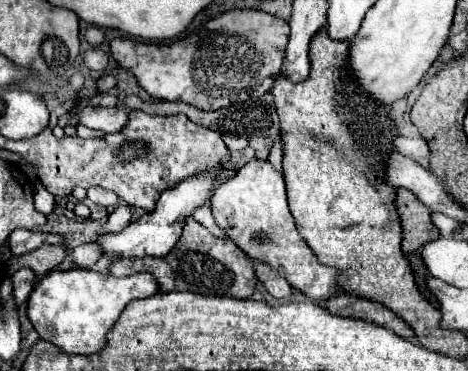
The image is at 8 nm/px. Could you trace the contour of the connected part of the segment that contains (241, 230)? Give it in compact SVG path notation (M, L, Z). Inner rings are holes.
M252 159L238 173L222 183L210 203L212 215L220 229L252 259L260 259L274 267L294 289L298 289L308 299L328 301L342 293L340 271L336 267L326 267L318 261L314 251L302 239L296 229L294 217L288 209L286 189L282 173L272 167L270 161Z

